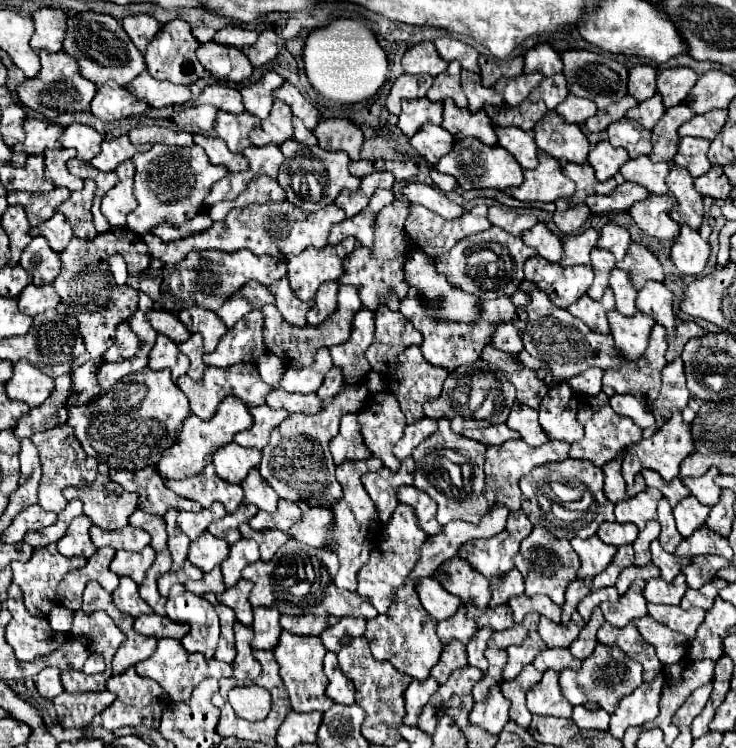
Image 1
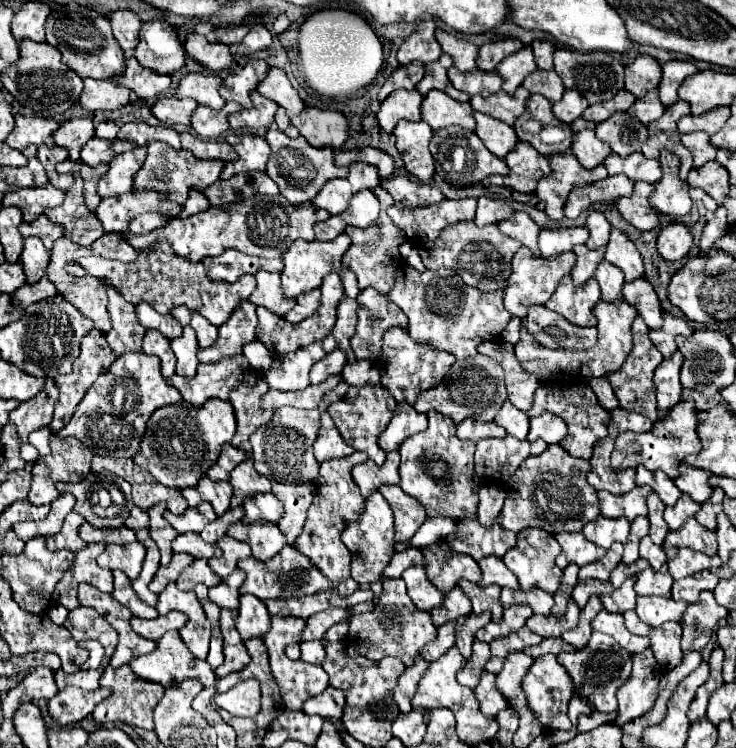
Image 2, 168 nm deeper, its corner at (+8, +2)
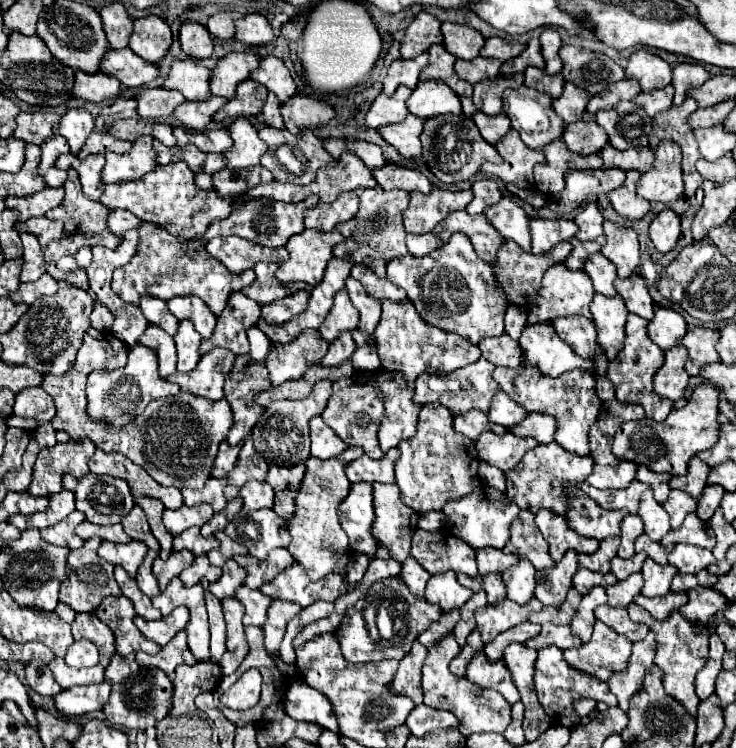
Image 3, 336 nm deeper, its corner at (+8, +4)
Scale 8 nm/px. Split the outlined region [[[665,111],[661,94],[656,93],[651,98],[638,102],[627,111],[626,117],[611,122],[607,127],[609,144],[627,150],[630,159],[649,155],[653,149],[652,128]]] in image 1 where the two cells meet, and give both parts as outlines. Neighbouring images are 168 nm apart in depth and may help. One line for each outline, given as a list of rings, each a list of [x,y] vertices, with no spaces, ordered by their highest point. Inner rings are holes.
[[[656,93],[651,98],[638,102],[636,106],[627,111],[626,117],[629,120],[635,120],[646,130],[652,131],[652,128],[657,125],[659,119],[665,114],[665,111],[662,96]]]
[[[627,117],[611,122],[606,132],[609,144],[627,150],[630,159],[649,155],[653,149],[652,131]]]

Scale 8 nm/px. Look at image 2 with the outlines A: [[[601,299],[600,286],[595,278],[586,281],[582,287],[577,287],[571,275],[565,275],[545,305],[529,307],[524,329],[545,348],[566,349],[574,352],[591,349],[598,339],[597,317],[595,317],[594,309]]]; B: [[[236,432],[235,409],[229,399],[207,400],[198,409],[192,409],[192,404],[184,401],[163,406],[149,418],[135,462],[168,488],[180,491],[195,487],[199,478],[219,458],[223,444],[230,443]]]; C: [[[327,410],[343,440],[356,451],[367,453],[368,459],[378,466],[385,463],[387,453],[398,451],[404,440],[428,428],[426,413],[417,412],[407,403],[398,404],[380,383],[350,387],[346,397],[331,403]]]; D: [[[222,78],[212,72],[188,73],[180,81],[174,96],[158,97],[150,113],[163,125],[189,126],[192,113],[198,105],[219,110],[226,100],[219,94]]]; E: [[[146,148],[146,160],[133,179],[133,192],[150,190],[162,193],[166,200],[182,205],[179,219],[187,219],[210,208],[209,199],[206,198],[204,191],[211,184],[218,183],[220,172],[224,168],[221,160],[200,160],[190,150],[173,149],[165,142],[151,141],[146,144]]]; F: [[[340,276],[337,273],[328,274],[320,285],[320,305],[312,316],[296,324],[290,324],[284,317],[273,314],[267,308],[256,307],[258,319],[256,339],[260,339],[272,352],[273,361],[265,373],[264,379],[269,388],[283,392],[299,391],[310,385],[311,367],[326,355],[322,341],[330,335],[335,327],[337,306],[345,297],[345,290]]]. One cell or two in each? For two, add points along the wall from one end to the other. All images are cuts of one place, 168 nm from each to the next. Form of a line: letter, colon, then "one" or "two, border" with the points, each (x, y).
A: two, border (543, 305), (557, 311), (572, 323), (595, 327)
B: one
C: two, border (398, 404), (386, 427), (377, 439), (378, 445), (386, 453)
D: two, border (174, 96), (181, 99), (189, 97), (198, 104)
E: two, border (203, 192), (190, 190), (187, 193), (187, 199), (182, 205)
F: two, border (321, 341), (313, 341), (293, 351), (273, 356)

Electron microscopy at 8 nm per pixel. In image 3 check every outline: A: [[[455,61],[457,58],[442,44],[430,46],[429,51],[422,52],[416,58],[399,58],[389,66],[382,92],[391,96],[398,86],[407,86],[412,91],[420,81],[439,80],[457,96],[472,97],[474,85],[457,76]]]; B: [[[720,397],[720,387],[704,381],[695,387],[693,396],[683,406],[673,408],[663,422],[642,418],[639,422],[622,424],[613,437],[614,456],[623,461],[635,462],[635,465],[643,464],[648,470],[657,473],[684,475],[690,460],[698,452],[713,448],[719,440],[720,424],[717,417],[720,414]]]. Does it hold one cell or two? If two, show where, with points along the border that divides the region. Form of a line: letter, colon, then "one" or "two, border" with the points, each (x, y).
A: two, border (428, 51), (428, 60), (420, 69), (418, 76), (420, 80)
B: one

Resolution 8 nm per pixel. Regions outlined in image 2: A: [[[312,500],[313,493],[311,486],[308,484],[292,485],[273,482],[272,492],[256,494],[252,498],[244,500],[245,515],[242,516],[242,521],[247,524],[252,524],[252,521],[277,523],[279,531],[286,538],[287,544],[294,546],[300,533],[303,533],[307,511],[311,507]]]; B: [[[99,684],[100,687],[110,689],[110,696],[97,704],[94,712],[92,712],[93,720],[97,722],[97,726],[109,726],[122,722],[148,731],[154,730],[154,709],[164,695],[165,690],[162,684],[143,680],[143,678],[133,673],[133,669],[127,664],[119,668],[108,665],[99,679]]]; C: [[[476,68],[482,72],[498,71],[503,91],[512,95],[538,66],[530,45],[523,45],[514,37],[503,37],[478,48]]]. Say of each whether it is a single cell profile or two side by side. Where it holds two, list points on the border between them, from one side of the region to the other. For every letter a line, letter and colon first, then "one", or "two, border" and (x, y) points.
A: two, border (272, 492), (283, 506), (283, 512), (278, 523)
B: one
C: two, border (524, 46), (511, 55), (507, 55), (497, 65), (496, 70)

